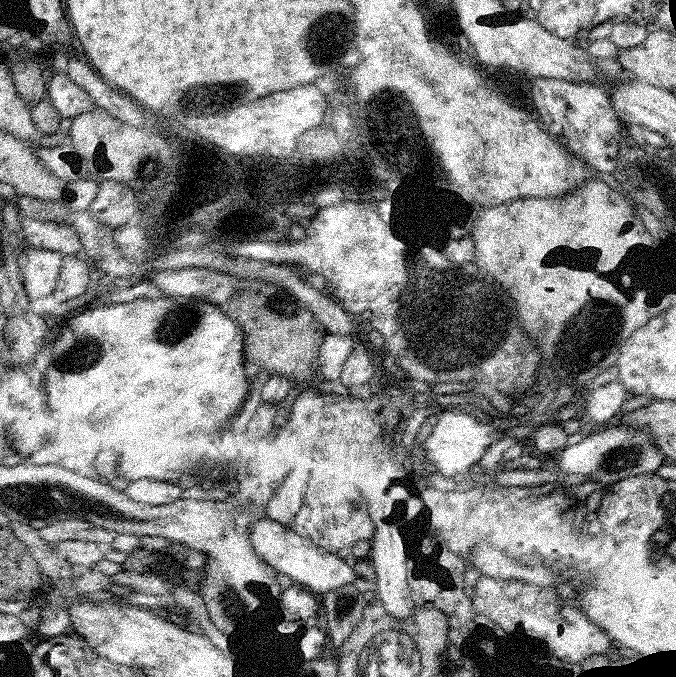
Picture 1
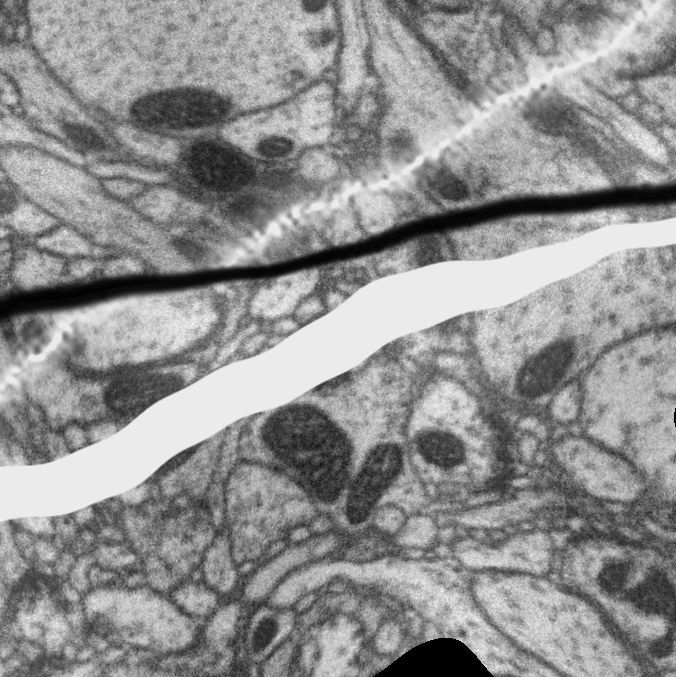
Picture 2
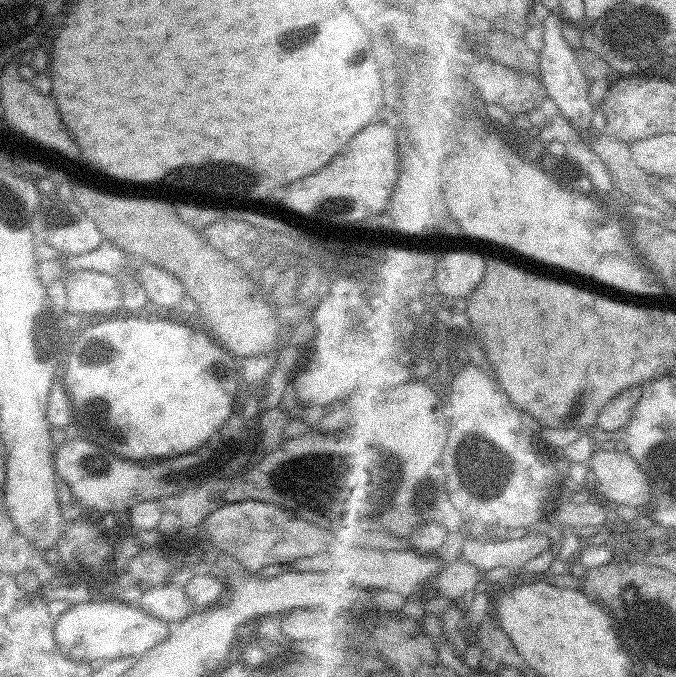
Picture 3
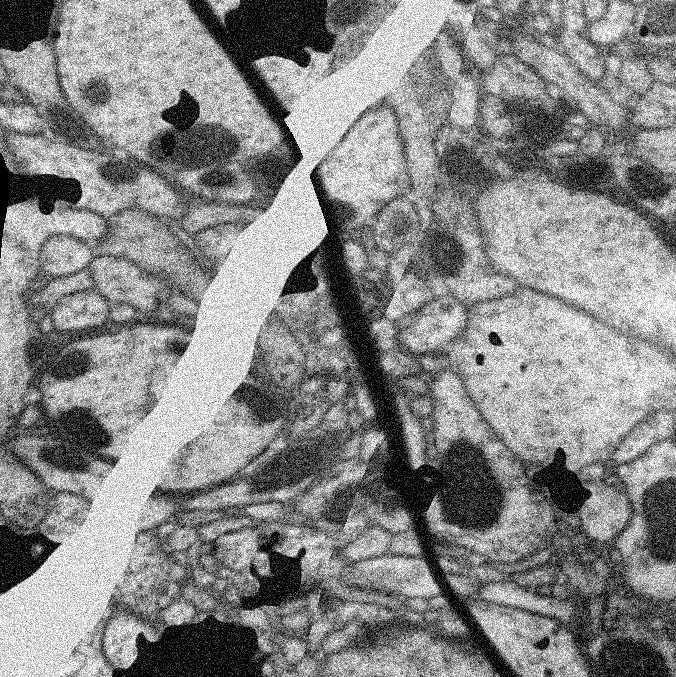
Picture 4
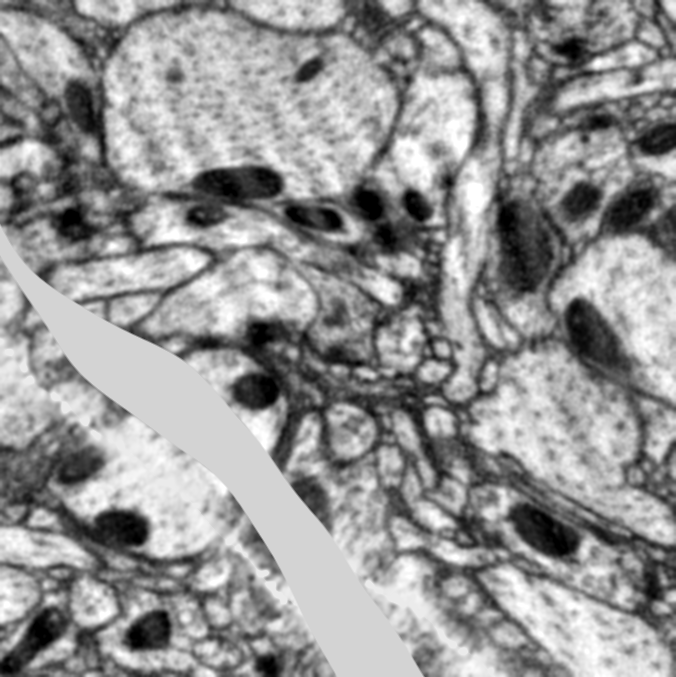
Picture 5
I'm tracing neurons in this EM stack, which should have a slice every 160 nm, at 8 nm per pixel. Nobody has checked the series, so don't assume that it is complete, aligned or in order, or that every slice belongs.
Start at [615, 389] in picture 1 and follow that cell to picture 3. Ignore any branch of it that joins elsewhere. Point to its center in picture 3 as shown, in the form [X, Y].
[614, 416]

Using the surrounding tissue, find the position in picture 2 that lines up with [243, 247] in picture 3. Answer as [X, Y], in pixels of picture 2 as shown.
[193, 220]

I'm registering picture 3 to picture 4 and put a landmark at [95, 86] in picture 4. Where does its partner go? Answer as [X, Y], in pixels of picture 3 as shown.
[89, 125]

